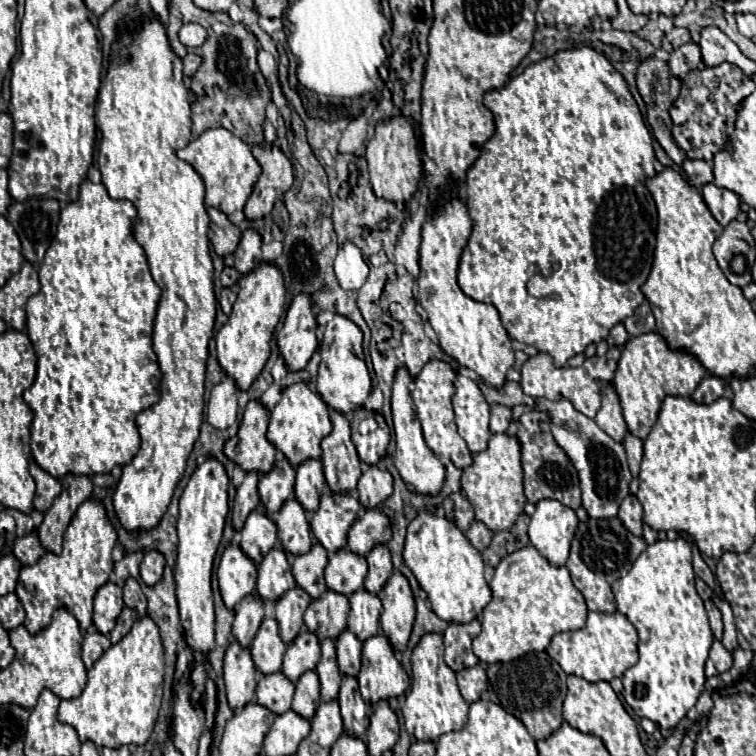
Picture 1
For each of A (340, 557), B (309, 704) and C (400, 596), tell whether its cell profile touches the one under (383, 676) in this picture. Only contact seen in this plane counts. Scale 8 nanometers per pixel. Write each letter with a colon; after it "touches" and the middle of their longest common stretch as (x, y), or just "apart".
A: apart
B: apart
C: touches (390, 641)

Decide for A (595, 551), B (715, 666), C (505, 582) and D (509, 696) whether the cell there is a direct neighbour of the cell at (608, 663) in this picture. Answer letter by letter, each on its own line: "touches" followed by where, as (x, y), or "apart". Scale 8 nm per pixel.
A: touches (602, 612)
B: apart
C: touches (567, 631)
D: touches (557, 662)

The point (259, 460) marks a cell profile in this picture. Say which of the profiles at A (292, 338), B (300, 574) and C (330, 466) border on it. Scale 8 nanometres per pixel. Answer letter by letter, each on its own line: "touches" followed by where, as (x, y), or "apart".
A: apart
B: apart
C: apart

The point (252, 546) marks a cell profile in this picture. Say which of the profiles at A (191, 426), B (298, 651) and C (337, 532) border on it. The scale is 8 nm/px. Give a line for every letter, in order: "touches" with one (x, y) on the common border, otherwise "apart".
A: apart
B: apart
C: apart

